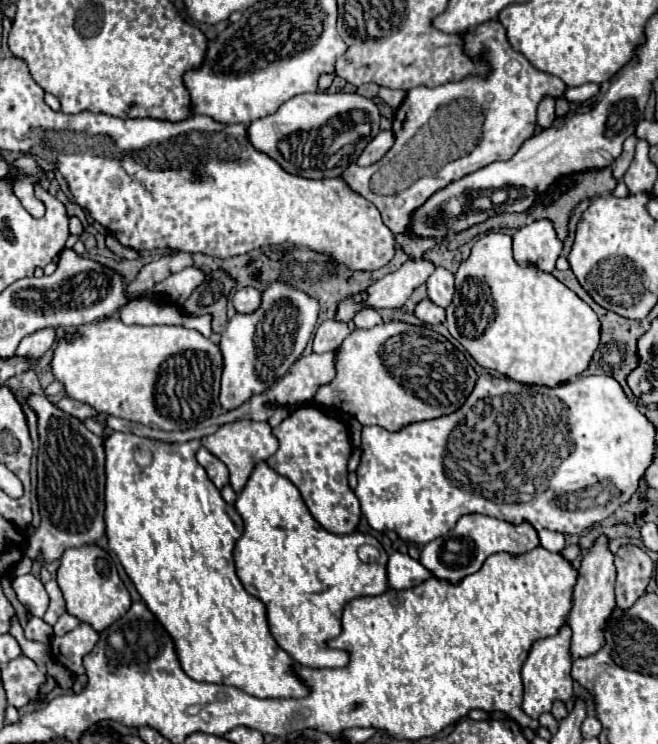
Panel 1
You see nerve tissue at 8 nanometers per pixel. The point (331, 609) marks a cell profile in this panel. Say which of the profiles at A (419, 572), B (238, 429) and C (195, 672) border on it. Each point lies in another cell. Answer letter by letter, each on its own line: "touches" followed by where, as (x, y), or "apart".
A: touches (386, 571)
B: touches (250, 474)
C: touches (249, 592)

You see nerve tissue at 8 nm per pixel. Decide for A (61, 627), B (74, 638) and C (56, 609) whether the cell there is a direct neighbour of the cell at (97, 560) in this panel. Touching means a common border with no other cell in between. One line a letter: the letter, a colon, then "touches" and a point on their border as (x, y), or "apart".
A: touches (73, 616)
B: touches (90, 625)
C: touches (61, 593)

